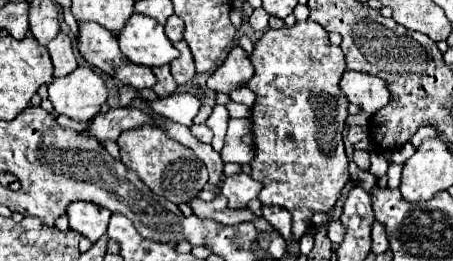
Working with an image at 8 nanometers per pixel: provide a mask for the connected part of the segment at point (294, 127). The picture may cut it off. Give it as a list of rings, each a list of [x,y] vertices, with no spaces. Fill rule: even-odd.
[[[306,19],[296,21],[292,27],[268,29],[256,41],[250,61],[256,71],[246,83],[256,93],[250,115],[254,137],[250,175],[264,185],[258,195],[262,203],[280,205],[292,213],[292,233],[300,239],[314,213],[330,213],[334,209],[340,191],[350,179],[342,143],[348,99],[338,85],[346,71],[346,59],[342,49],[328,41],[328,33],[318,23]],[[318,103],[320,119],[316,117]],[[324,109],[334,109],[334,119]]]

